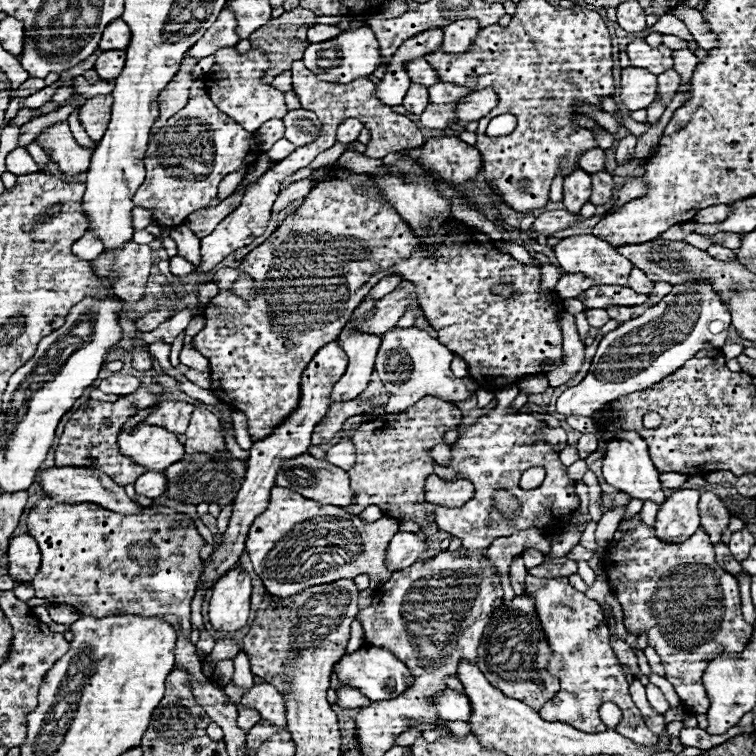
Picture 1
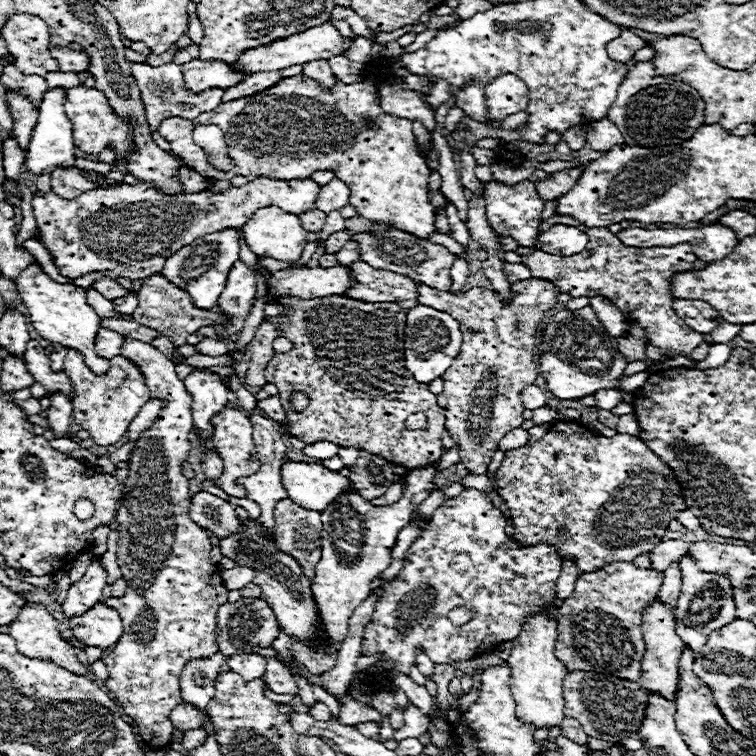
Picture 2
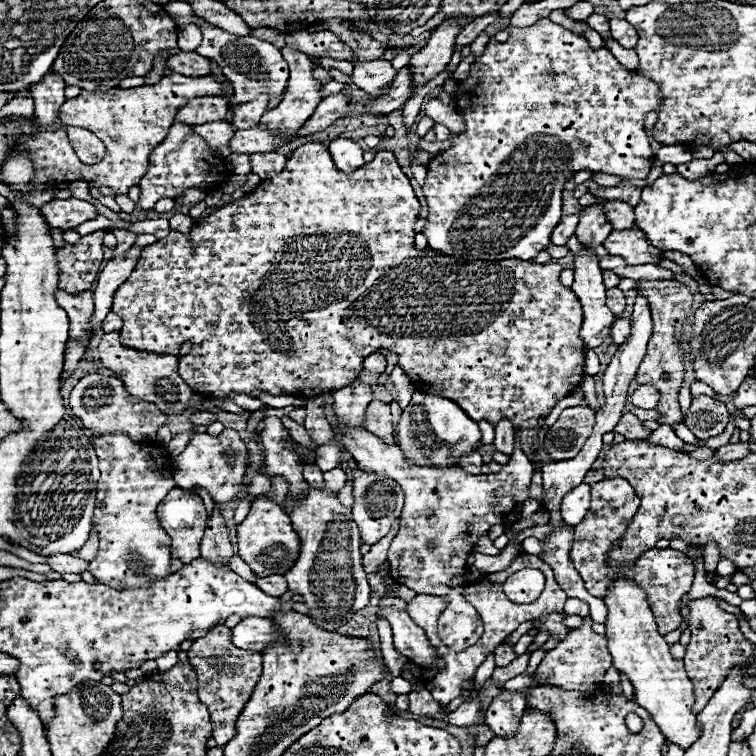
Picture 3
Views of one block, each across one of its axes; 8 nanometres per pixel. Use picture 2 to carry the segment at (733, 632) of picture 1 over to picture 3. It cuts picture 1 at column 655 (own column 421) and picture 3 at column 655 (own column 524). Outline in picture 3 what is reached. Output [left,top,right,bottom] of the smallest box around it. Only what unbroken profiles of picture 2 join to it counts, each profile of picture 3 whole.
[630,548,694,634]

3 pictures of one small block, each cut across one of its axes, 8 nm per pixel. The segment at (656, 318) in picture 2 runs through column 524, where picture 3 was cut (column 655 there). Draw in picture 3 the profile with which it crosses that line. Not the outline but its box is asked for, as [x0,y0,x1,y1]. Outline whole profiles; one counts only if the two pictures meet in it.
[604,230,664,266]

